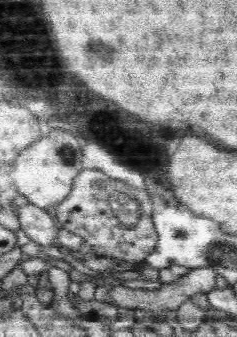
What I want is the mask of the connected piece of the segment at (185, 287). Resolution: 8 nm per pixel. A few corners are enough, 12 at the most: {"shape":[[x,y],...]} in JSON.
{"shape":[[213,268],[190,270],[159,289],[114,285],[116,306],[163,319],[195,294],[221,283]]}

